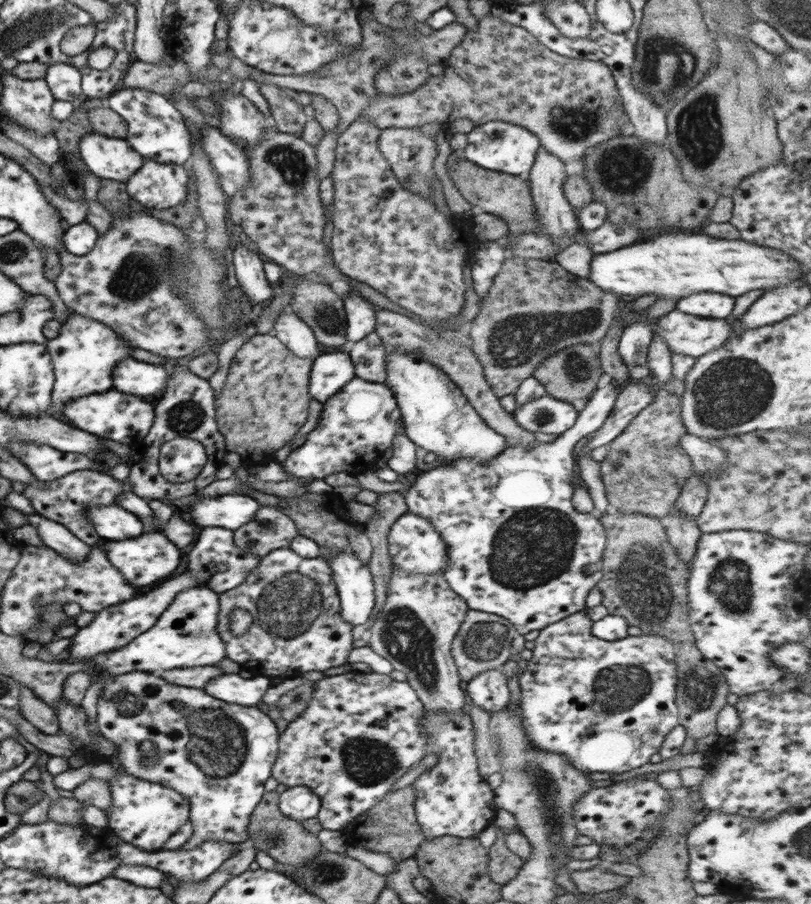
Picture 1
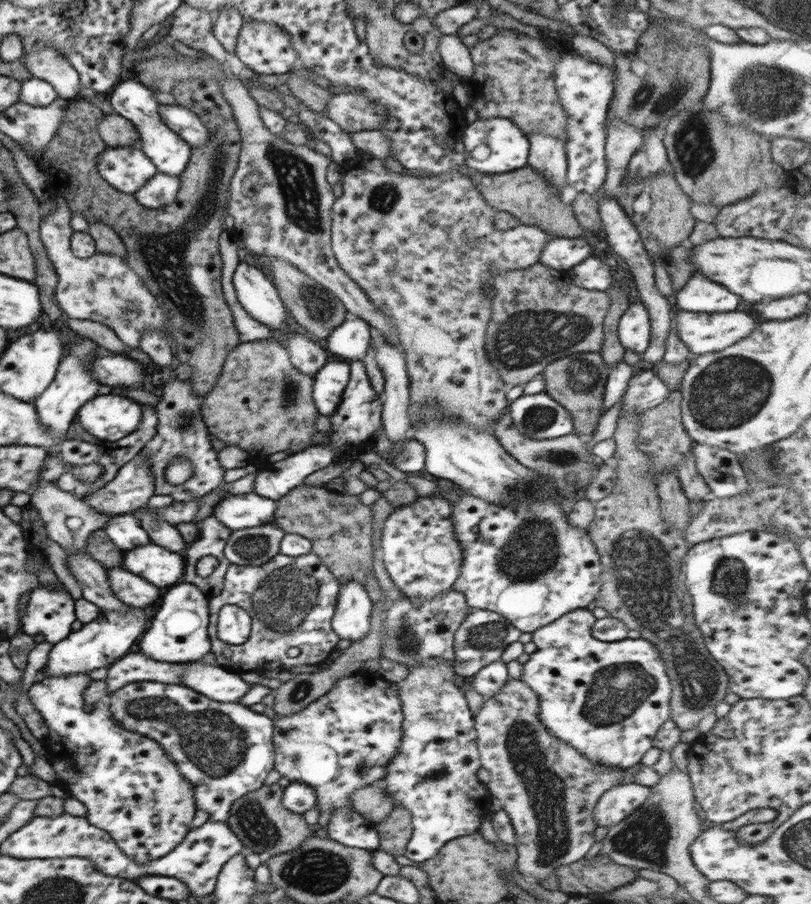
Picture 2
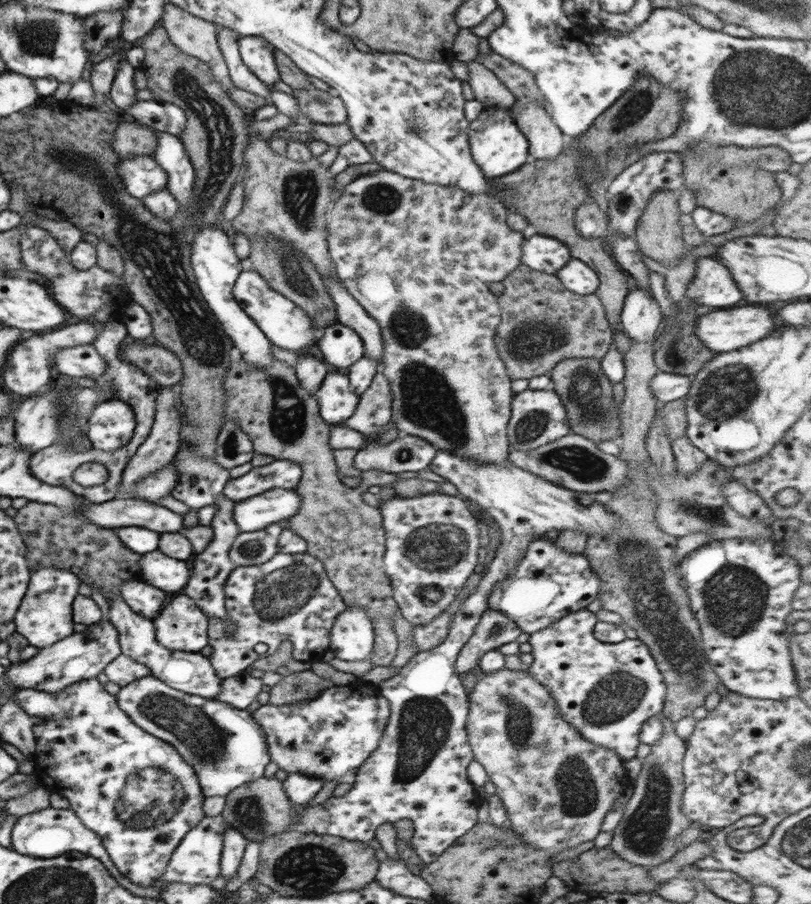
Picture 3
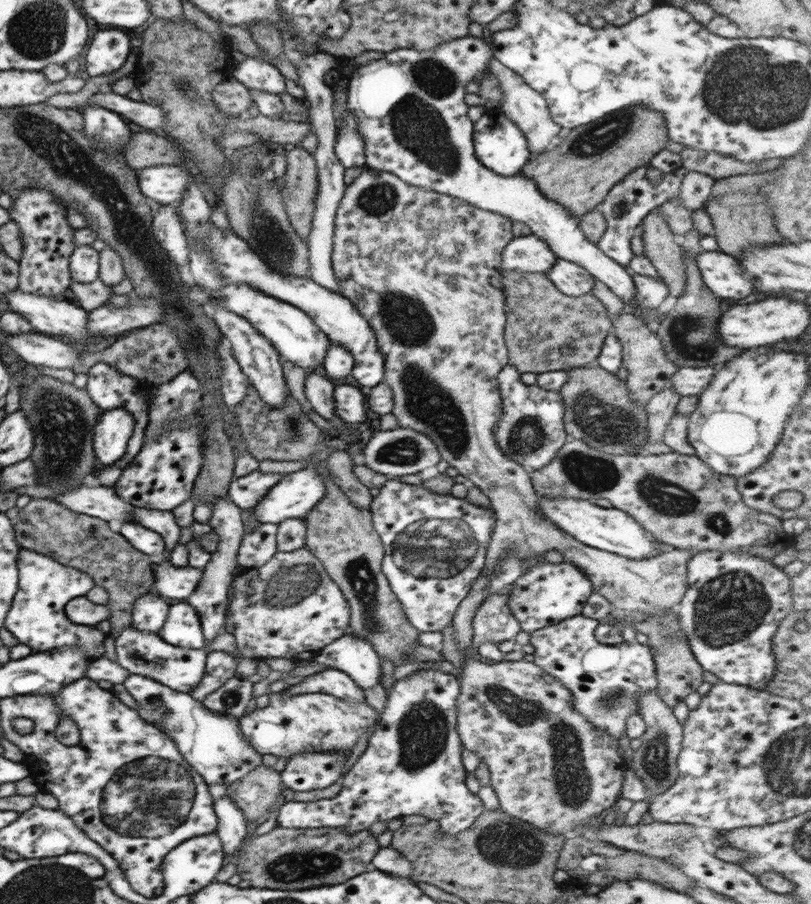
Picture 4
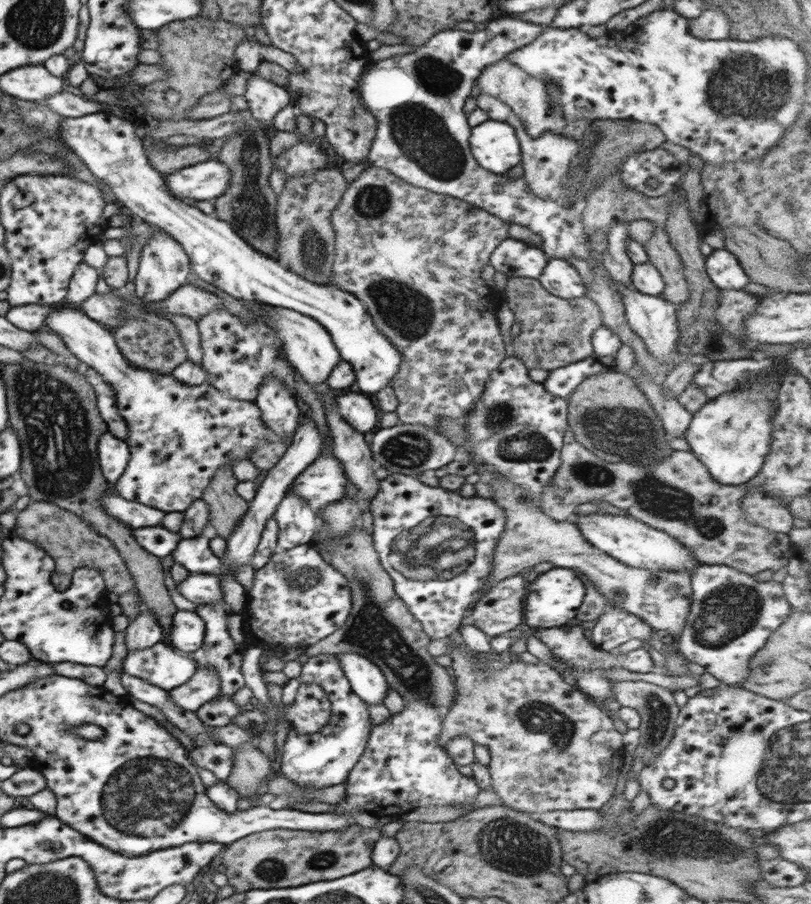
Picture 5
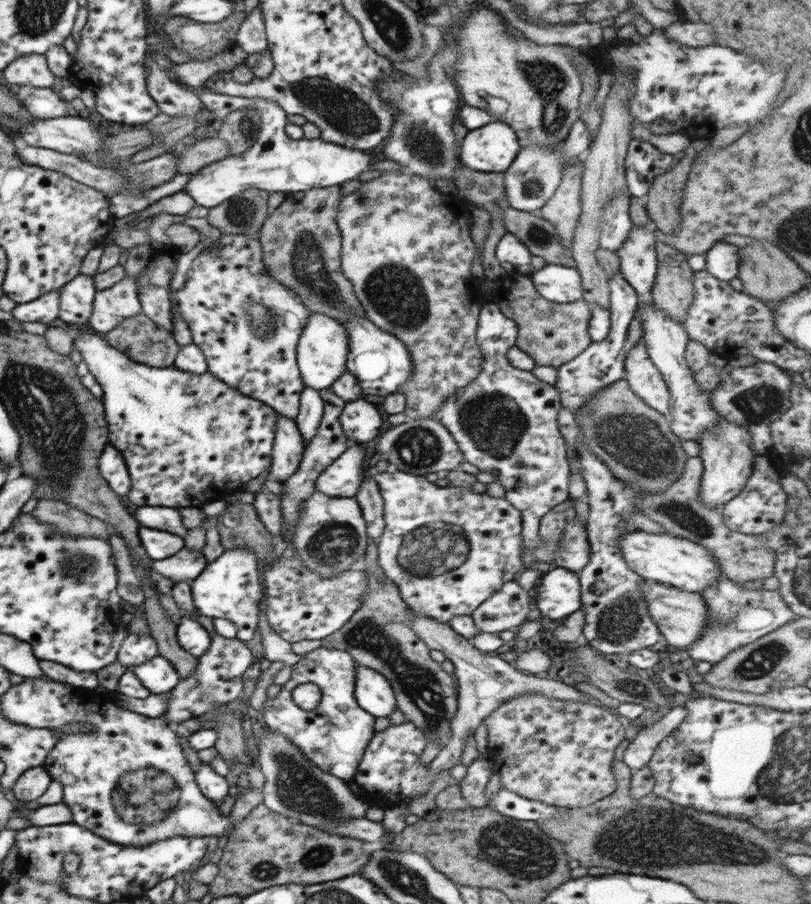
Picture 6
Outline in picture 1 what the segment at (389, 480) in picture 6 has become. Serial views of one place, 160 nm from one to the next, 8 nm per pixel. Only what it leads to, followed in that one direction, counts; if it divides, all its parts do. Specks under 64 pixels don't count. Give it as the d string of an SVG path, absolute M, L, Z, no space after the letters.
M414 514L400 516L388 532L388 553L392 559L392 565L400 567L402 571L414 575L440 575L442 569L448 566L449 557L446 542L442 536L434 530L429 520L424 520Z

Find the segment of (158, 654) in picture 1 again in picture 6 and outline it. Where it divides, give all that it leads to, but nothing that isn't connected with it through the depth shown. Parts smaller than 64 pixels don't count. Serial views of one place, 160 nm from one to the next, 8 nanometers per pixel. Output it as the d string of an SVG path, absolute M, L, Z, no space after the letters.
M182 616L177 625L176 637L178 645L196 658L206 655L210 649L211 638L208 631L197 619Z

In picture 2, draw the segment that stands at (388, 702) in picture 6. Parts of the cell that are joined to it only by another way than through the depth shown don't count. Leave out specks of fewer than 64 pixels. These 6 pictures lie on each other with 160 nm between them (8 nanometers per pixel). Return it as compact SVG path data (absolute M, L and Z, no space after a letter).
M349 581L346 585L339 586L331 627L342 640L360 641L371 629L373 607L364 585Z

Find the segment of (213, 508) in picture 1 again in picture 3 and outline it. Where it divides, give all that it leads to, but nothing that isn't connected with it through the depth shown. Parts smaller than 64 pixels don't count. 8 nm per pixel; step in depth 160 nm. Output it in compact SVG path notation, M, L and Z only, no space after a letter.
M273 488L236 503L232 518L240 532L255 532L290 520L300 510L300 505L302 497L295 488Z

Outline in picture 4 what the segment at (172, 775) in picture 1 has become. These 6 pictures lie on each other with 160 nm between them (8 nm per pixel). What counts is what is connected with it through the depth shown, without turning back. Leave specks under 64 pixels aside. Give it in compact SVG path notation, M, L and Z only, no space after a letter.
M128 675L126 680L123 680L123 685L139 704L138 714L147 723L152 723L156 727L157 725L162 726L160 730L165 732L177 744L181 755L191 764L196 772L202 775L206 785L223 784L228 786L236 782L236 780L244 778L244 775L247 775L262 764L262 754L251 748L249 742L244 738L237 716L212 712L200 700L192 698L190 693L175 691L146 676Z

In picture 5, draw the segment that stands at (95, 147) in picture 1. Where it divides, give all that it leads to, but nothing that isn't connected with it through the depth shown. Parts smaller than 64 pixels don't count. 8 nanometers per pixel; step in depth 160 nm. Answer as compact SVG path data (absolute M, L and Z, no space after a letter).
M216 157L163 176L176 197L213 201L229 186L230 170Z

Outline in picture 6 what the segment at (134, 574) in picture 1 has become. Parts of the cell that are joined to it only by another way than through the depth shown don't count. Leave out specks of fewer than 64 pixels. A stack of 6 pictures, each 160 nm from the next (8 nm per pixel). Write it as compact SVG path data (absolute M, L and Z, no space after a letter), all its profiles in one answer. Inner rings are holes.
M304 387L299 398L299 413L295 421L299 431L305 438L305 448L312 440L322 420L324 401L319 391ZM246 549L225 551L191 582L192 598L199 613L230 620L237 626L237 639L245 642L257 638L260 600L264 596L257 561L254 553Z

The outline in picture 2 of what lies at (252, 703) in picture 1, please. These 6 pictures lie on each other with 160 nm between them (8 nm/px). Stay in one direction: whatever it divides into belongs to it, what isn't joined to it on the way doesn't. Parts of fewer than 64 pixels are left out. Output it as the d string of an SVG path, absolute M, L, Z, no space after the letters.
M201 660L181 663L180 685L187 686L218 702L238 703L252 685L248 685L240 673L228 671L219 665L210 665Z

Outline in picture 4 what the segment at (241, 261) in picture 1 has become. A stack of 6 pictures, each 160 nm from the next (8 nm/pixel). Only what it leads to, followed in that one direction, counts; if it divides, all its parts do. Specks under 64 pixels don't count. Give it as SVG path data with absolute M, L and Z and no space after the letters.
M249 284L226 285L219 290L219 298L223 302L224 309L248 320L258 332L264 335L264 338L272 343L286 361L303 368L307 374L313 372L314 368L323 366L331 340L314 324L308 313L269 294L264 294Z

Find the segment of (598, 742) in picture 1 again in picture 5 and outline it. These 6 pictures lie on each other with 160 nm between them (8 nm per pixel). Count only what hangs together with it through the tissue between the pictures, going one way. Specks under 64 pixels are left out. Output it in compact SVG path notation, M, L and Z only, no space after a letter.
M583 624L575 626L560 626L542 629L536 631L533 635L543 642L552 652L553 658L560 659L564 664L568 664L574 669L573 677L576 680L576 685L580 690L586 692L586 696L592 697L592 701L599 706L604 707L605 700L614 696L611 680L606 679L599 674L600 670L608 670L610 668L624 668L630 672L653 672L653 659L645 648L632 650L624 656L617 656L617 652L604 651L596 648L590 641L587 635L588 626Z

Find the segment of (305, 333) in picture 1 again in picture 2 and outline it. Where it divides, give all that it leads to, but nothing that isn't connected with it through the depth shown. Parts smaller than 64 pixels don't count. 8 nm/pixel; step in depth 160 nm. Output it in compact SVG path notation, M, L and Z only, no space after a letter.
M287 333L285 348L288 350L294 368L302 374L314 377L328 362L328 354L318 343L299 333Z

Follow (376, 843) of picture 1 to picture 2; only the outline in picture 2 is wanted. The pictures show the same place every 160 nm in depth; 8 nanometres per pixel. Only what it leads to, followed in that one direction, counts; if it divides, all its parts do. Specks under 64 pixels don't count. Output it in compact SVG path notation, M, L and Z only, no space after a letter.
M401 806L394 807L392 813L380 824L373 824L379 834L379 848L392 856L404 855L408 841L413 834L411 812Z

